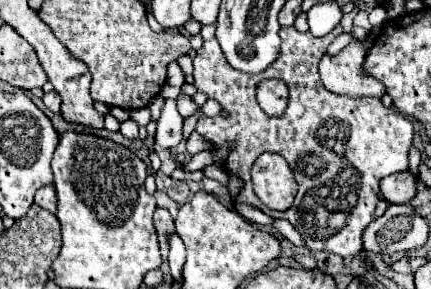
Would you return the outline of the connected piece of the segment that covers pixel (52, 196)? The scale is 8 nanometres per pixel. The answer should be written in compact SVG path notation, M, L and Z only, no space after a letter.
M50 184L50 186L44 186L44 188L40 188L38 192L36 192L36 200L34 200L38 206L42 206L42 208L46 208L46 210L50 210L52 214L56 212L56 208L58 208L58 198L56 198L56 190L54 190L54 186Z

